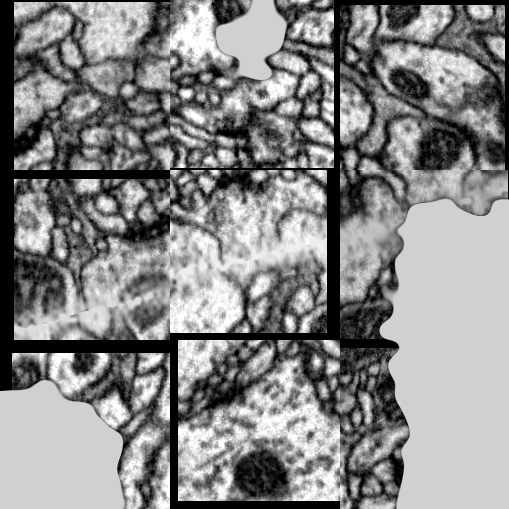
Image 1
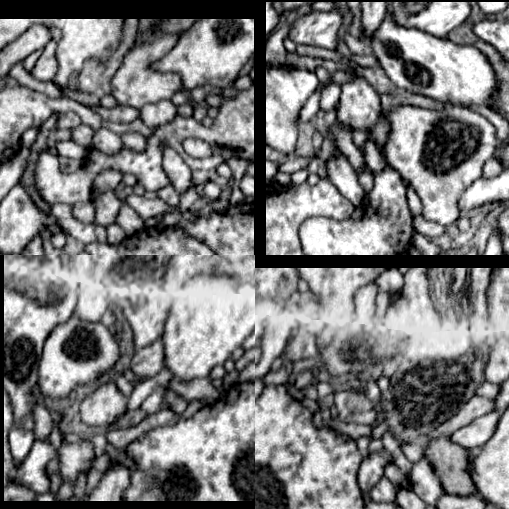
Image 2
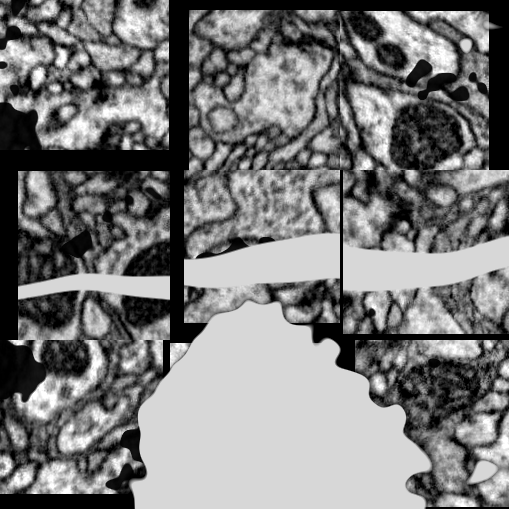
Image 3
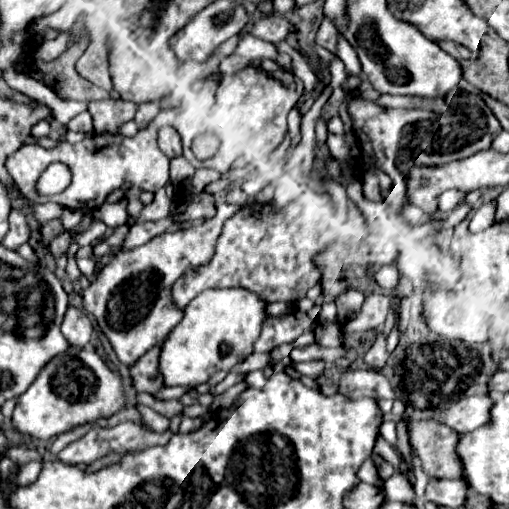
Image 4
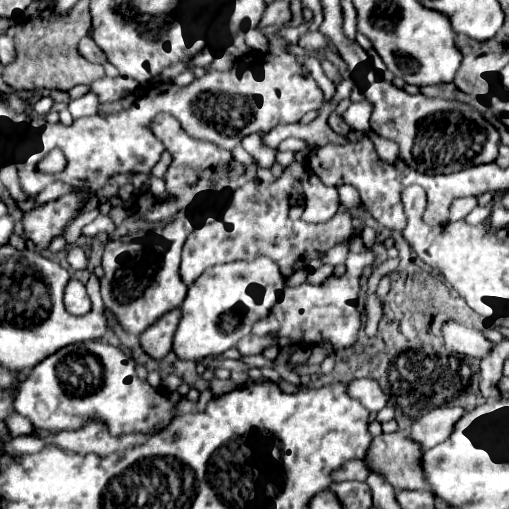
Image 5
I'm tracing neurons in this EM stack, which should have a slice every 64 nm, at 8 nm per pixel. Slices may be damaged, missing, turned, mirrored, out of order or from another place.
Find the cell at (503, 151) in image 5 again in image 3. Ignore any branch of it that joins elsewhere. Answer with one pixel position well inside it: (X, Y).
(476, 160)

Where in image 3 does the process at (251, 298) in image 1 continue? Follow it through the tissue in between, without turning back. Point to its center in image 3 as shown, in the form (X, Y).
(288, 295)

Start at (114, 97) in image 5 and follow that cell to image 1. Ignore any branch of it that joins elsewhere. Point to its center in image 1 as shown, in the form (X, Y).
(145, 104)

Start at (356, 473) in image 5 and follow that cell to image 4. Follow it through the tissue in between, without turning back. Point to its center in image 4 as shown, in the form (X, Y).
(385, 469)

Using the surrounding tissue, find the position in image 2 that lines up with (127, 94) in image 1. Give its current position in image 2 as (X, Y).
(110, 109)

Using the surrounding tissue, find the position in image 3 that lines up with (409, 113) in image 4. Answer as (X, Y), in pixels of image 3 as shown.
(402, 94)

